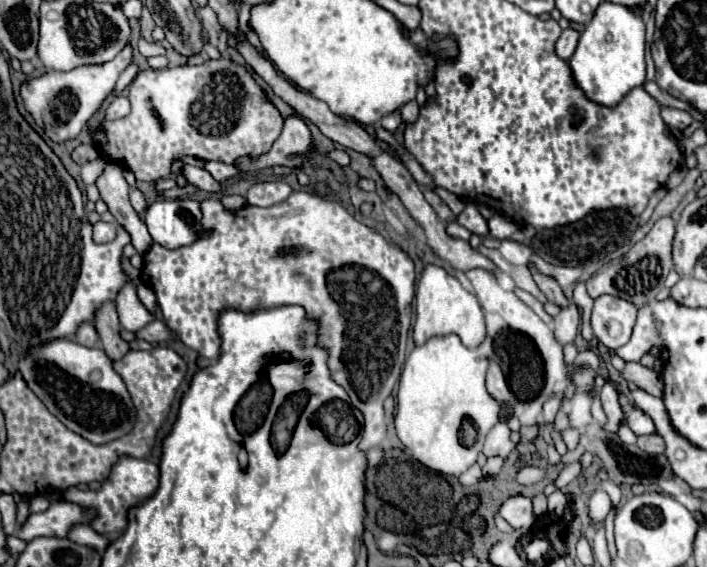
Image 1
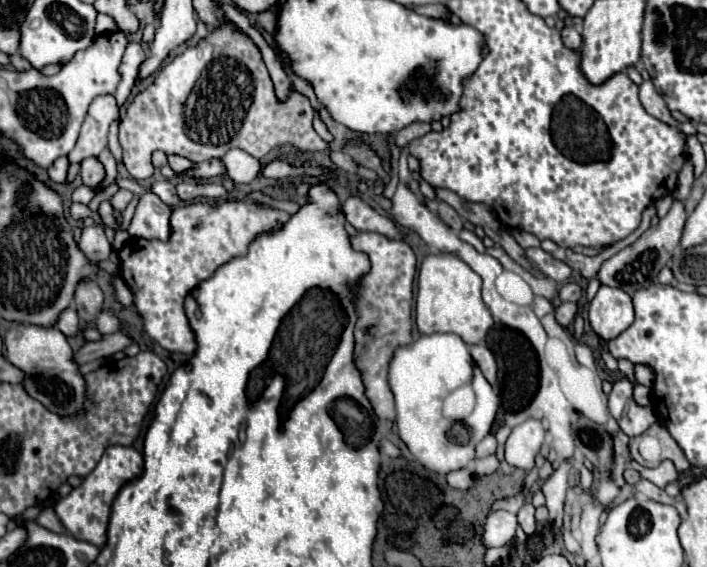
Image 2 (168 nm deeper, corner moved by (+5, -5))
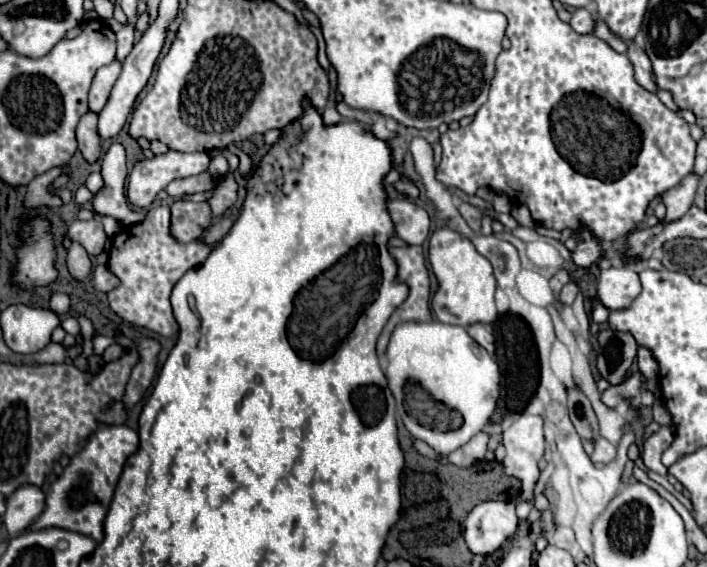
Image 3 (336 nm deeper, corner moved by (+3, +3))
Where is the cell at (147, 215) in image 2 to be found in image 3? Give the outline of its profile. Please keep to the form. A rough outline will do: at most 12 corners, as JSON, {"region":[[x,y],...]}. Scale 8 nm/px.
{"region":[[166,151],[140,159],[126,197],[148,207],[172,179],[208,170],[208,153]]}

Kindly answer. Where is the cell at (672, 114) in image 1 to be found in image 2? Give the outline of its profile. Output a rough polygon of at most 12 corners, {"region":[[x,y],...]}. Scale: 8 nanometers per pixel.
{"region":[[652,81],[640,85],[640,101],[652,117],[670,127],[678,121],[670,115]]}

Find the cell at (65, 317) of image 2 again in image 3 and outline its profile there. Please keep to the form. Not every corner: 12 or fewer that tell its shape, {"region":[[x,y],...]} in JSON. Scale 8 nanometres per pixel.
{"region":[[66,293],[50,295],[50,309],[56,315],[64,315],[70,309]]}

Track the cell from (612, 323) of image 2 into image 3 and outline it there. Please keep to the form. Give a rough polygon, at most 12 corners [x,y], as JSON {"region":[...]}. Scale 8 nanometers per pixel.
{"region":[[608,267],[598,277],[598,299],[612,311],[640,295],[634,267]]}

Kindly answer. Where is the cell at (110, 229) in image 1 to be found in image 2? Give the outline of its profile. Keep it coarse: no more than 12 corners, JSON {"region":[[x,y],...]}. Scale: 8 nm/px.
{"region":[[84,227],[80,249],[92,263],[108,259],[112,247],[102,227]]}

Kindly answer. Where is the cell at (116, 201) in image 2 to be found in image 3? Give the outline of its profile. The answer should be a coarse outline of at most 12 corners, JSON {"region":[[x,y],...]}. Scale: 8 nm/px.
{"region":[[120,143],[102,157],[104,187],[94,195],[98,215],[126,225],[147,212],[132,211],[124,193],[128,169]]}

